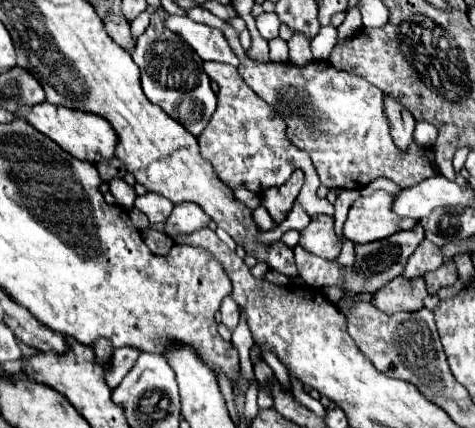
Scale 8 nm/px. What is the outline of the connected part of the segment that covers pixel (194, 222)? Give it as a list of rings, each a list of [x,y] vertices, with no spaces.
[[[183,202],[177,204],[171,212],[171,216],[165,222],[165,234],[167,236],[179,236],[179,234],[191,234],[201,228],[205,228],[211,222],[211,218],[197,206],[195,202]]]

